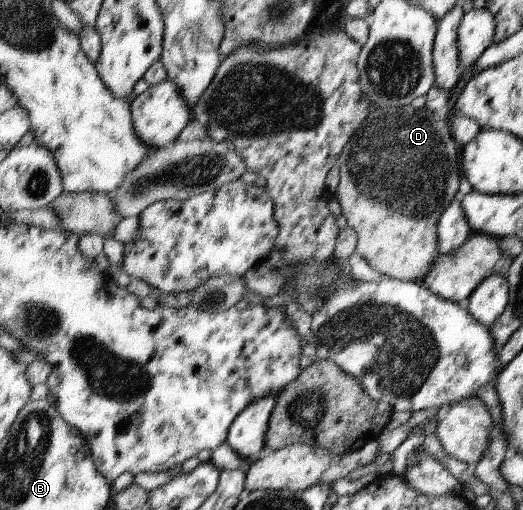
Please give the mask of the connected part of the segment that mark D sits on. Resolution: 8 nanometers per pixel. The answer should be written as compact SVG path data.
M371 105L368 118L361 124L356 134L352 136L347 146L345 146L344 151L341 152L340 159L337 160L341 173L335 198L338 199L341 205L341 213L345 217L348 227L353 228L357 234L358 242L356 245L356 253L367 261L367 264L369 264L373 271L377 271L388 278L421 282L425 276L427 276L427 272L433 268L433 262L435 262L440 255L440 242L437 241L437 228L439 227L441 214L453 204L455 194L457 194L457 188L459 188L459 180L461 180L457 144L455 144L455 140L451 138L449 134L451 134L451 132L449 132L447 119L438 116L438 114L431 112L431 110L427 110L427 108L414 109L411 105L376 108Z

